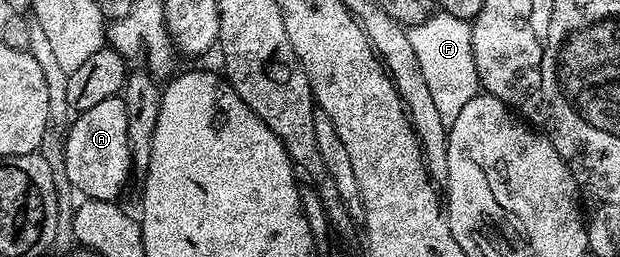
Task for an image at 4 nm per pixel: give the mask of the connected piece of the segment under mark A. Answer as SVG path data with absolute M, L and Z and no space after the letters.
M121 94L108 97L106 101L99 102L93 109L81 112L69 124L64 135L65 161L67 177L74 190L82 192L87 199L100 201L114 201L118 194L126 187L126 182L132 176L130 150L128 149L128 109Z

